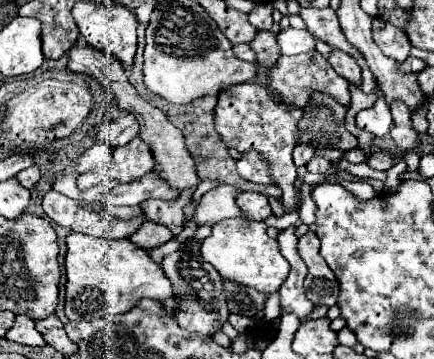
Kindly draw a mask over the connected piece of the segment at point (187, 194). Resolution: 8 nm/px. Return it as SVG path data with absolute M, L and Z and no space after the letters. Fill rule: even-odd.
M188 188L175 200L149 198L145 202L141 202L141 208L149 220L165 224L165 226L175 226L175 228L171 228L171 232L179 234L183 230L183 224L185 224L183 206L190 203L195 190L196 188Z

